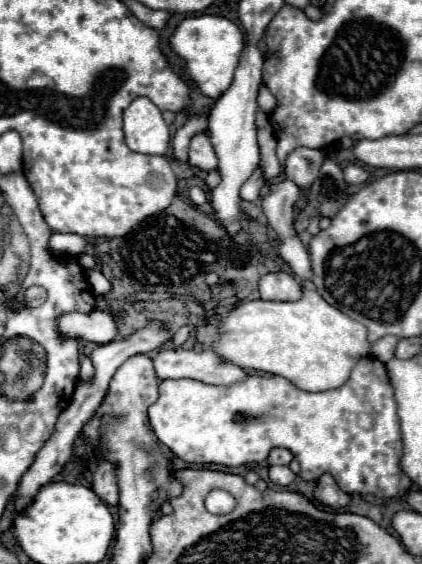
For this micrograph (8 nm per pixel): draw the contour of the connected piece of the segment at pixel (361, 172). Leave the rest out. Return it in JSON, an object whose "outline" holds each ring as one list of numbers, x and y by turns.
{"outline":[[347,165,345,179,349,179,349,183,353,183,353,185,361,185,371,179,371,173,363,165]]}

